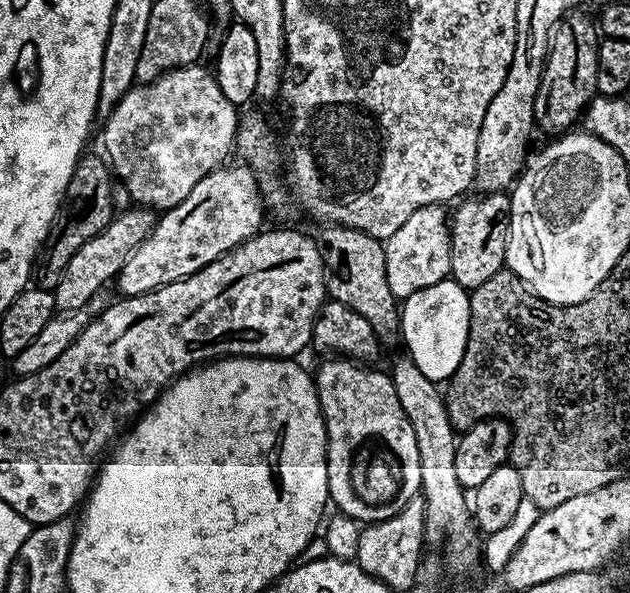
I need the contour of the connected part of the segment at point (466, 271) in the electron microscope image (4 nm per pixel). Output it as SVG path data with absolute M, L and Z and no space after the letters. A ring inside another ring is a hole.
M505 191L482 194L477 198L479 200L463 199L463 204L452 212L449 221L450 276L467 290L480 287L492 278L492 274L503 271L510 229L510 198Z

